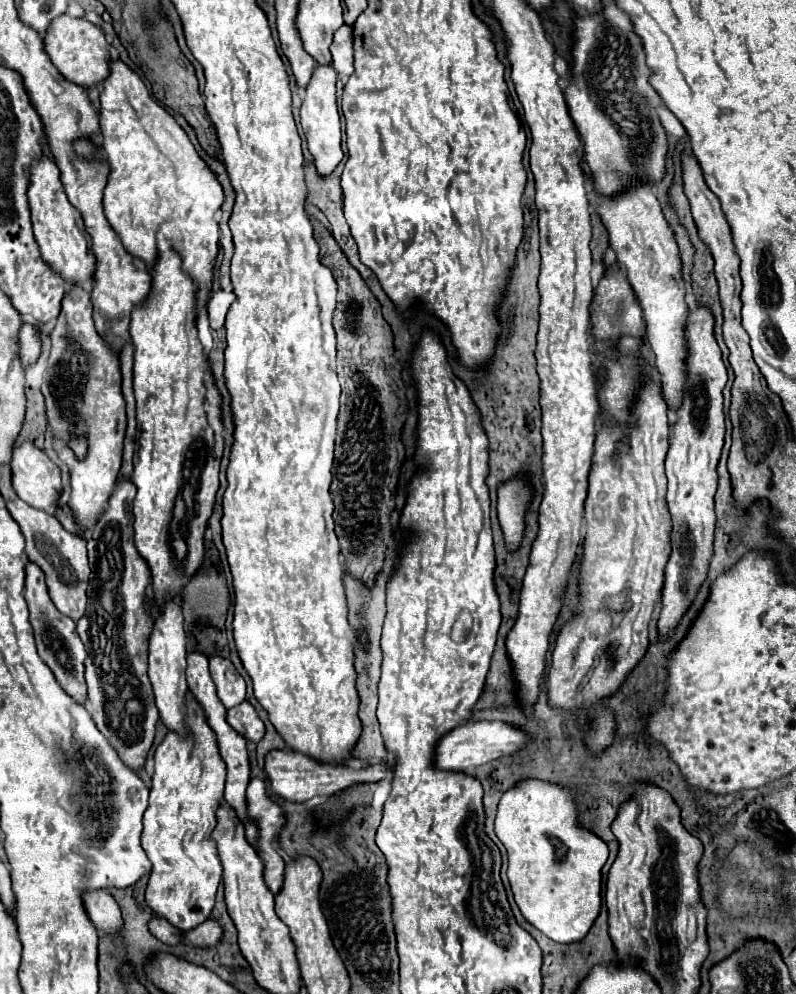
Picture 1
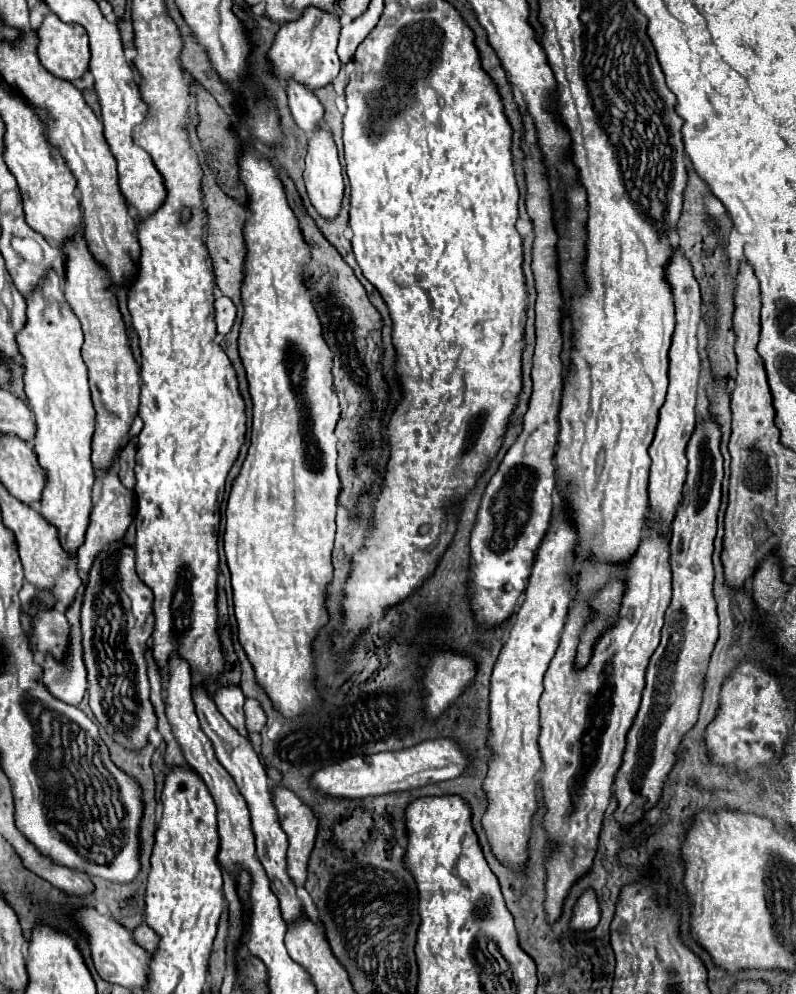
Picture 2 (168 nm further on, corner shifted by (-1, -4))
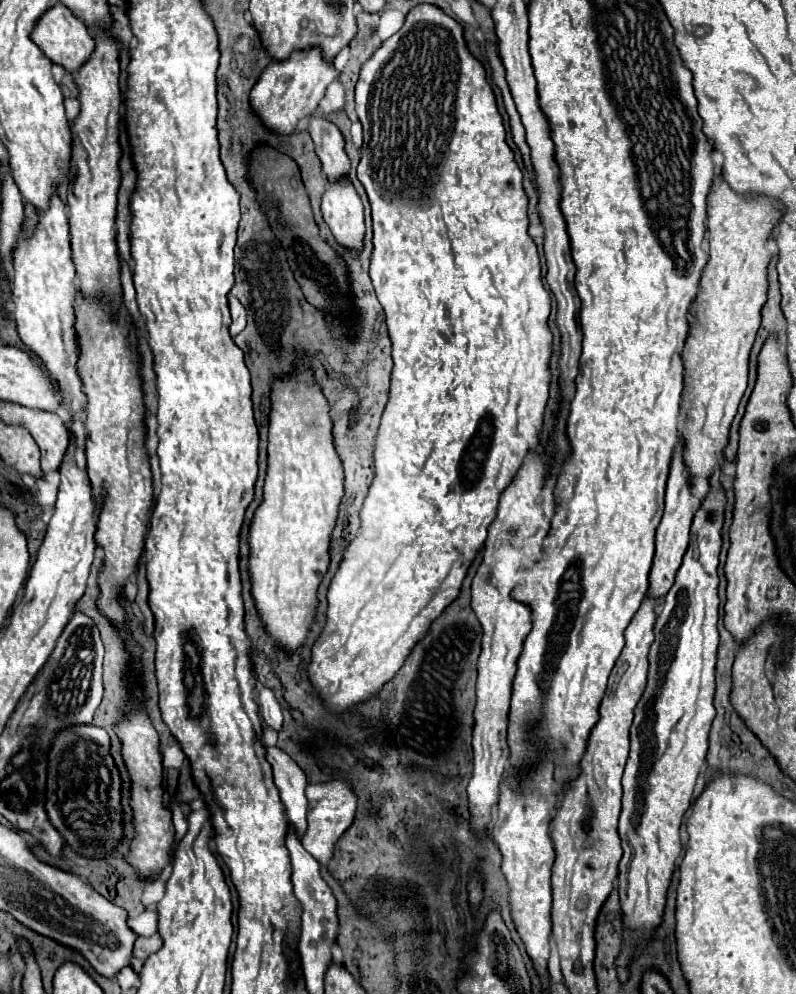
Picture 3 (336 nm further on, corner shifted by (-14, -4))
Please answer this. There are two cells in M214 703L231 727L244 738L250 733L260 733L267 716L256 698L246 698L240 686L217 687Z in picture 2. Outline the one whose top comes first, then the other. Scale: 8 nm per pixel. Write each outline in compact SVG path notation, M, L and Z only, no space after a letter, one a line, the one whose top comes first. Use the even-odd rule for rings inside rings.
M240 686L217 687L213 695L214 703L231 727L244 738L249 738L246 728L244 702L246 697Z
M246 698L244 702L246 728L250 733L260 733L266 725L267 716L256 698Z

